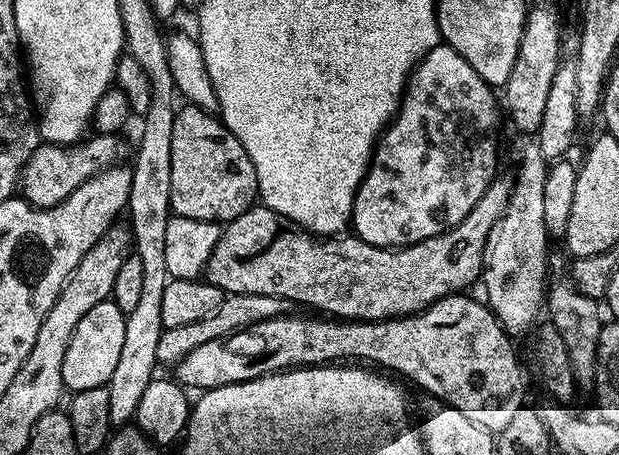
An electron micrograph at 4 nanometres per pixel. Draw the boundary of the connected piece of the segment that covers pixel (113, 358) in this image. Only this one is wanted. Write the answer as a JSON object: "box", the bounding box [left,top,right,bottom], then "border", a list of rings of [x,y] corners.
{"box":[61,299,125,394],"border":[[[110,299],[97,303],[97,307],[91,308],[85,314],[85,319],[81,319],[81,323],[77,323],[77,331],[73,331],[73,339],[69,339],[69,347],[65,351],[65,363],[61,363],[63,384],[72,394],[89,391],[93,387],[101,387],[108,384],[110,376],[116,370],[121,347],[124,346],[125,325],[125,314]]]}

